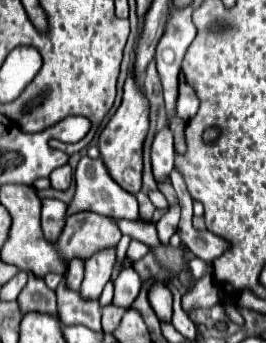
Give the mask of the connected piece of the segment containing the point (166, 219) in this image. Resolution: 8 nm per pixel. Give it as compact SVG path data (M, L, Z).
M179 204L170 205L167 214L163 214L157 222L157 236L161 244L167 244L169 238L177 232L177 214L180 214L180 211Z

